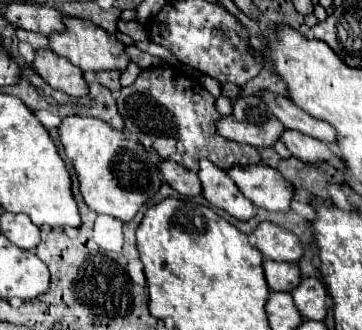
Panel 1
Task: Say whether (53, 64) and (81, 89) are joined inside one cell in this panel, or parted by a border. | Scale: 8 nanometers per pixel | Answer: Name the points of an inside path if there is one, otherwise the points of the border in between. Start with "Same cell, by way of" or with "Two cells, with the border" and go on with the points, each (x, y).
Same cell, by way of (58, 85)

